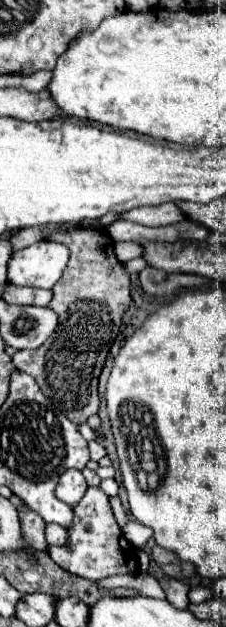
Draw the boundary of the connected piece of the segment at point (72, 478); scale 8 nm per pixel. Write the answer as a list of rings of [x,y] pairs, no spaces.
[[[68,469],[60,481],[58,481],[58,487],[56,487],[56,497],[60,501],[64,501],[66,505],[74,507],[86,493],[86,481],[82,477],[82,473],[78,469]]]

